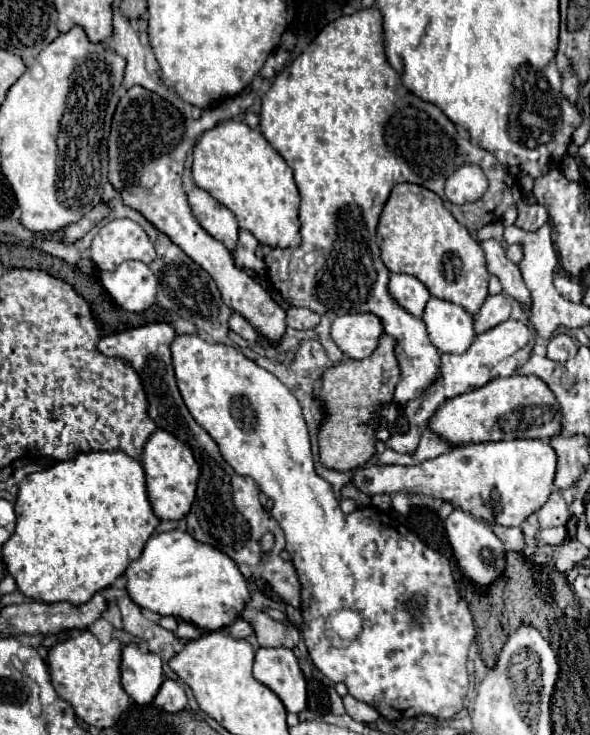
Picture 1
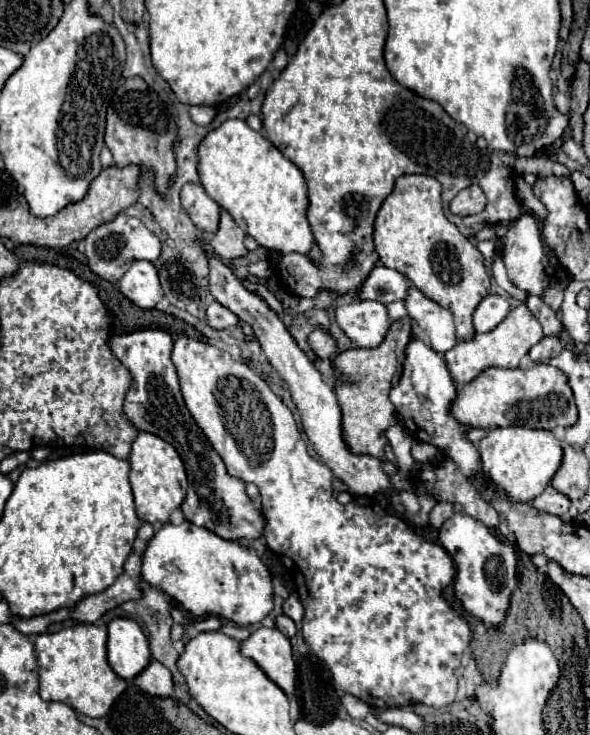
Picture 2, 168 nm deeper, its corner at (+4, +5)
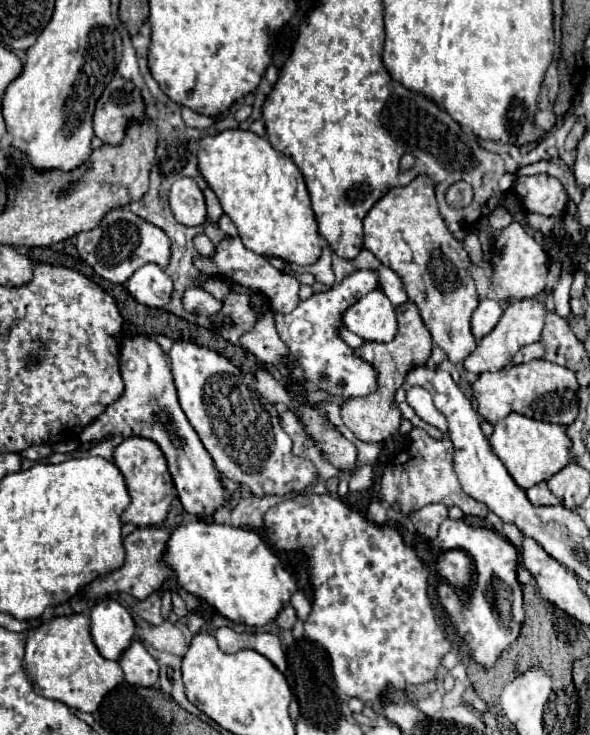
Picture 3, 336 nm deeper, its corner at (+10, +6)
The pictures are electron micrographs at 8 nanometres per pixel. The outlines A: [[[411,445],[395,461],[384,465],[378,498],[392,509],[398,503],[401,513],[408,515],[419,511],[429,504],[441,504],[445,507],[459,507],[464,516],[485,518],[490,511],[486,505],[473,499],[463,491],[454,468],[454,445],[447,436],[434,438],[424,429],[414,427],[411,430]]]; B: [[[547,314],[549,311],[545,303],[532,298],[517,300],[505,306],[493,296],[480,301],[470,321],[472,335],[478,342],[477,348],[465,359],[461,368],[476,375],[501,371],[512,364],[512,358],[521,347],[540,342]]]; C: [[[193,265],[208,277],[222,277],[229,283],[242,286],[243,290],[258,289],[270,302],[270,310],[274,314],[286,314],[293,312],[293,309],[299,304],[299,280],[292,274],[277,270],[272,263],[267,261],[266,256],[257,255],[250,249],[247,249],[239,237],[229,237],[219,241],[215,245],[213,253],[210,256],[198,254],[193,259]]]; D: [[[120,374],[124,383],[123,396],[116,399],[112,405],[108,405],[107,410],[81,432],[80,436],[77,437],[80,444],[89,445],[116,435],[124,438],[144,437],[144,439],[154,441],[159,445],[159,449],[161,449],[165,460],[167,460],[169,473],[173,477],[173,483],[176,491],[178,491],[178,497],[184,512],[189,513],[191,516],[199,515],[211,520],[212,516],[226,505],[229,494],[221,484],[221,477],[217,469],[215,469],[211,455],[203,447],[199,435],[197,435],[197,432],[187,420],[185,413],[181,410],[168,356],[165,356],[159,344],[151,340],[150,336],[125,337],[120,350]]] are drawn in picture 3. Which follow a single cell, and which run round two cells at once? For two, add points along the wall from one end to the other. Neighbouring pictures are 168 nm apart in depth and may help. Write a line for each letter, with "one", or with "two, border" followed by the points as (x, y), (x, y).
A: one
B: two, border (504, 306), (503, 312), (496, 324), (478, 342)
C: one
D: one

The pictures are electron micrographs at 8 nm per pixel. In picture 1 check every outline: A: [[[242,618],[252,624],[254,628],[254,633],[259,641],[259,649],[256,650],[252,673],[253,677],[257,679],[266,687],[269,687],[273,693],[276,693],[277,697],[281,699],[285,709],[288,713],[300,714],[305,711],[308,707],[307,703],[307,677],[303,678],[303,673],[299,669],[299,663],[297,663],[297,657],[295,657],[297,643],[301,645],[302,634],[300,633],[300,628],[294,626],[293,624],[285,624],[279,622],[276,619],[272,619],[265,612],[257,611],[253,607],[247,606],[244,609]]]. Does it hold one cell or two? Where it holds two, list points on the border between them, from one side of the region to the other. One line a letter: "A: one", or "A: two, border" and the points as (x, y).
A: two, border (260, 647), (287, 646), (294, 650)

